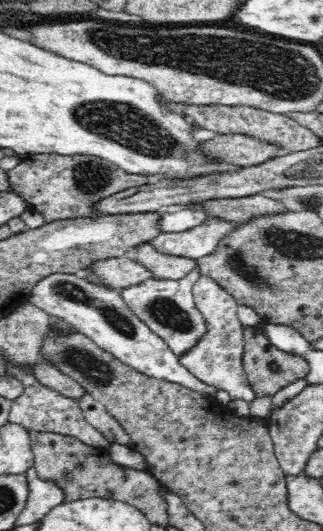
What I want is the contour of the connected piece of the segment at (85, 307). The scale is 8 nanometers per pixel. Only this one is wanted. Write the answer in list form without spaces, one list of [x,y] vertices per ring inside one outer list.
[[[83,272],[53,273],[38,281],[28,302],[82,332],[100,348],[143,374],[200,392],[205,398],[214,397],[216,393],[215,387],[200,381],[179,362],[178,356],[165,340],[156,335],[126,305],[118,288],[91,283]]]

